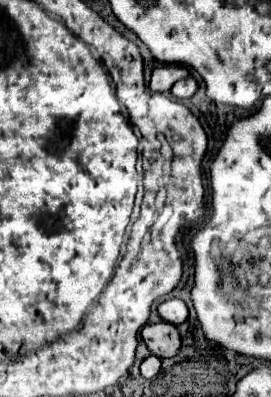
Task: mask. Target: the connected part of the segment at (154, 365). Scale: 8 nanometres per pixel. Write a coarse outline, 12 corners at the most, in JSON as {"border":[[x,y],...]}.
{"border":[[148,356],[140,372],[144,378],[154,378],[160,372],[160,358]]}

